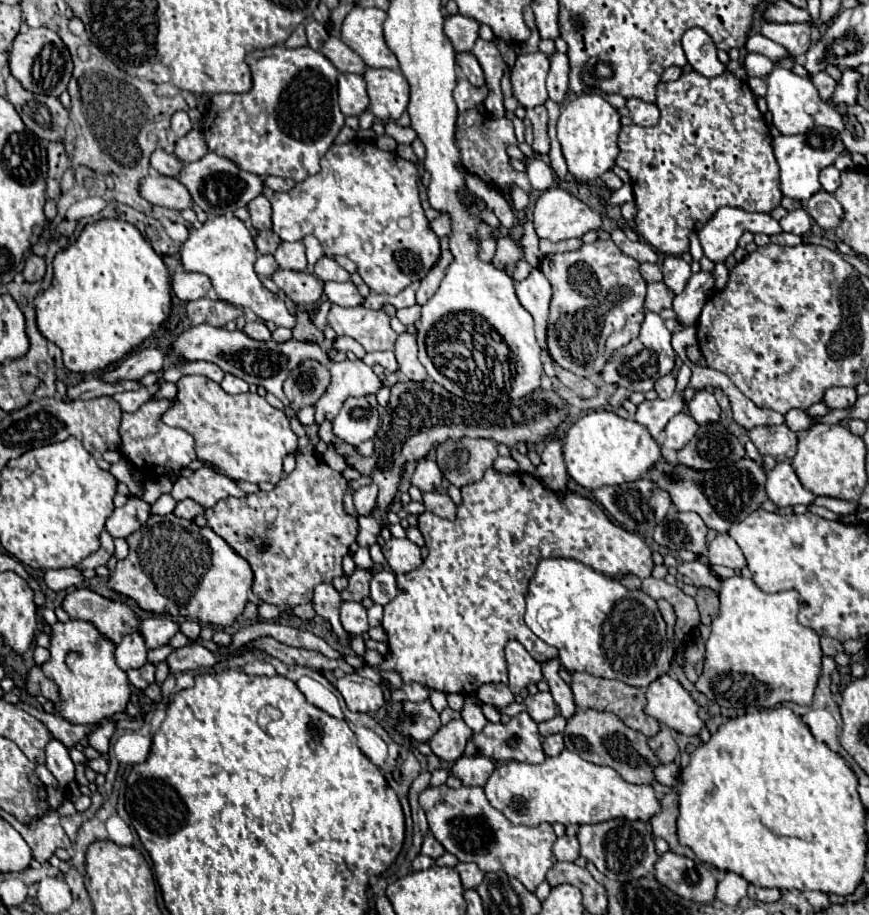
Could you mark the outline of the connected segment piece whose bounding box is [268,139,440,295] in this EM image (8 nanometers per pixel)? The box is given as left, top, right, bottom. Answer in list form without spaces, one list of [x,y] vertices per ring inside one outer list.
[[[354,139],[344,145],[332,145],[320,161],[318,175],[296,183],[288,193],[268,195],[272,203],[272,231],[282,241],[300,241],[304,235],[314,235],[328,257],[344,255],[358,267],[362,281],[374,291],[384,295],[398,295],[428,275],[440,257],[440,237],[430,229],[430,221],[422,209],[418,191],[416,163],[402,159],[392,151],[378,149],[372,141]]]

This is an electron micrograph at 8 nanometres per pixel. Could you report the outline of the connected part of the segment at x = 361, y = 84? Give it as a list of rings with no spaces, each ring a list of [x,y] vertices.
[[[340,73],[338,75],[338,103],[344,115],[360,115],[368,109],[366,81],[358,73]]]

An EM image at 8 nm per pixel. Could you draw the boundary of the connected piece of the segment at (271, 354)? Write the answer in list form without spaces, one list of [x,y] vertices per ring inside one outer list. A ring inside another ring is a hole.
[[[212,325],[190,327],[188,331],[184,331],[182,335],[178,335],[174,339],[172,351],[178,355],[184,355],[186,361],[200,361],[200,359],[212,361],[218,367],[222,367],[226,373],[246,379],[246,383],[250,383],[250,385],[264,387],[268,393],[276,395],[282,401],[286,401],[282,383],[298,365],[302,365],[302,361],[306,361],[306,359],[324,361],[324,351],[316,343],[306,343],[306,341],[296,341],[296,339],[290,339],[284,343],[276,343],[272,339],[256,341],[256,339],[248,337],[244,331],[238,331],[238,329],[228,331],[226,327],[212,327]]]

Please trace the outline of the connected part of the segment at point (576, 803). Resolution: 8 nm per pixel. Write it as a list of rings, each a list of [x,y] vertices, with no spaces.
[[[564,749],[544,763],[510,761],[494,769],[484,785],[488,801],[514,825],[602,823],[614,817],[648,821],[658,813],[658,799],[650,785],[626,783],[614,769],[584,761],[578,753]]]

